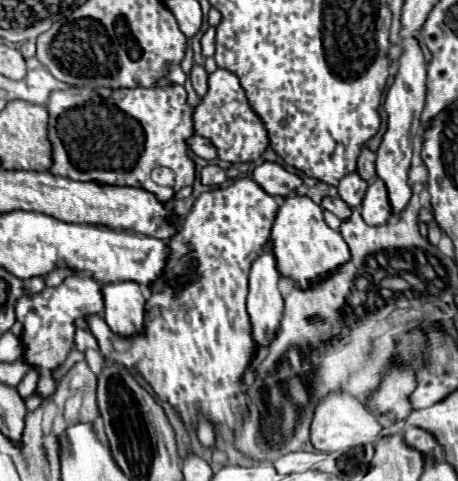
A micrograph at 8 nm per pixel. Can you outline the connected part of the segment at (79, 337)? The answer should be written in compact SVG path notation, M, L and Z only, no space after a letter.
M77 329L77 333L75 333L75 345L77 345L79 351L87 351L87 349L99 351L99 345L97 345L97 341L95 341L95 337L93 337L91 331Z

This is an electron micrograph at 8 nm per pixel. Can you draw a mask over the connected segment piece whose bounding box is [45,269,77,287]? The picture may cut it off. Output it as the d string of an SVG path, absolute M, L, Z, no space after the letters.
M53 269L53 271L47 275L45 283L47 283L47 287L59 285L65 277L69 277L69 275L73 275L73 273L77 273L77 271L73 271L73 269Z

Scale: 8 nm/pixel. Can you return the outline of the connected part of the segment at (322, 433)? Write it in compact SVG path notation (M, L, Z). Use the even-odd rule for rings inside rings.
M329 393L315 409L315 419L311 423L311 443L319 451L339 451L375 443L381 429L383 427L379 425L377 417L359 399L355 399L349 393Z

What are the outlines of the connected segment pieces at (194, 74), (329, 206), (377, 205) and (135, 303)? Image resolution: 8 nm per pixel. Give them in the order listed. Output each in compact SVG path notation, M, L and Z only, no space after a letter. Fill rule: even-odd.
M193 65L193 69L191 69L191 83L193 83L193 89L195 89L195 93L199 97L203 97L205 91L207 91L207 77L209 75L207 75L207 71L203 67Z
M325 197L323 199L323 203L321 203L321 207L323 209L327 209L327 211L331 211L333 215L337 215L341 221L347 221L349 217L351 217L351 209L349 209L349 205L345 203L345 201L341 201L339 197Z
M375 179L361 203L363 207L363 219L367 225L385 225L393 217L393 207L389 207L389 197L387 197L387 187L381 183L381 179Z
M135 281L107 283L101 287L105 321L117 335L135 335L143 329L145 297Z

